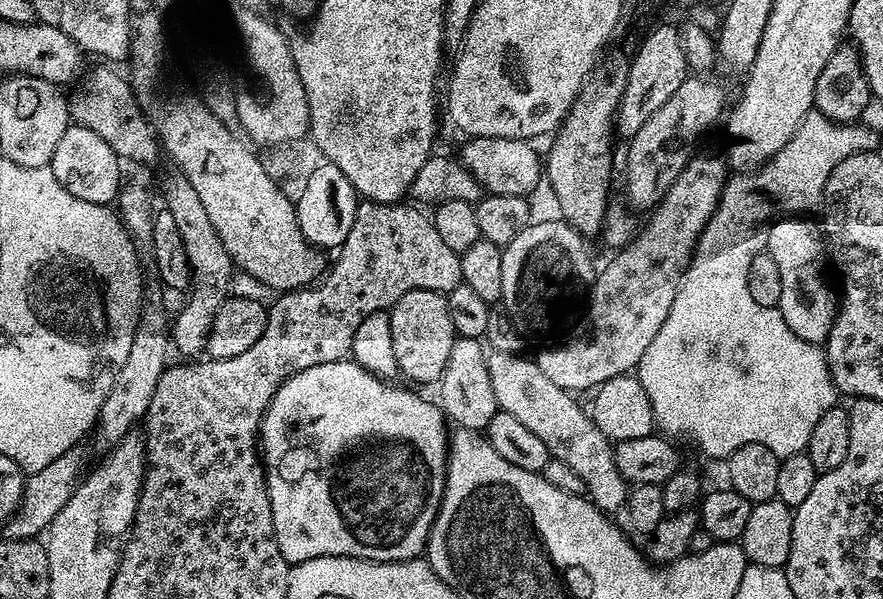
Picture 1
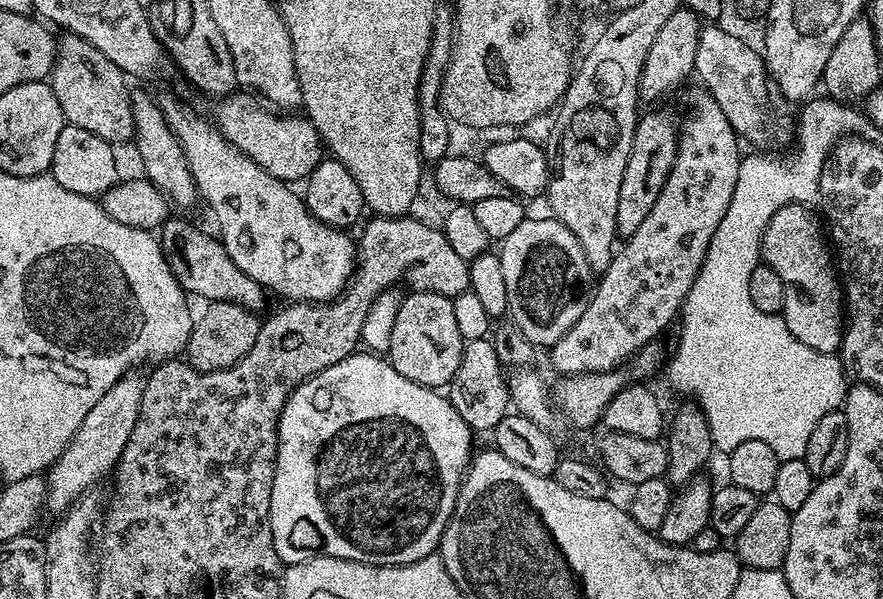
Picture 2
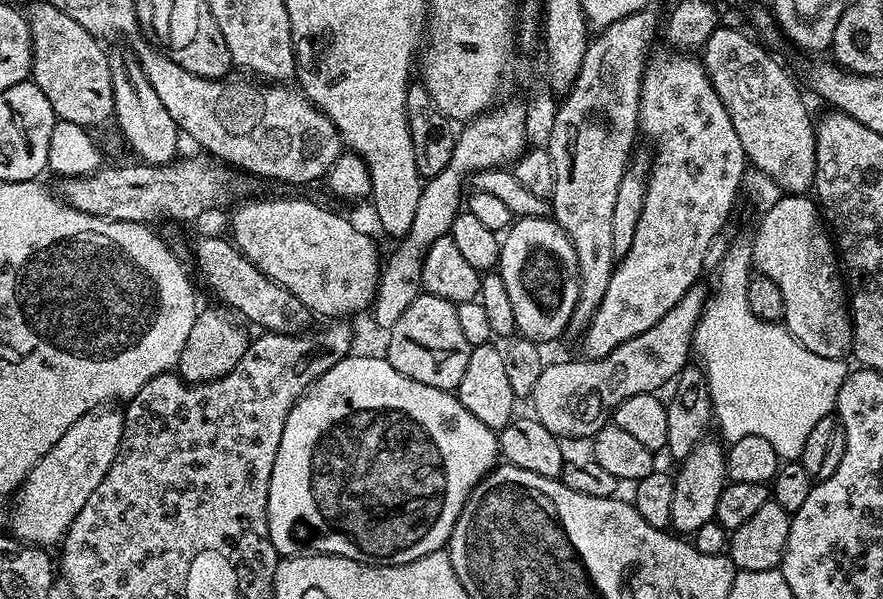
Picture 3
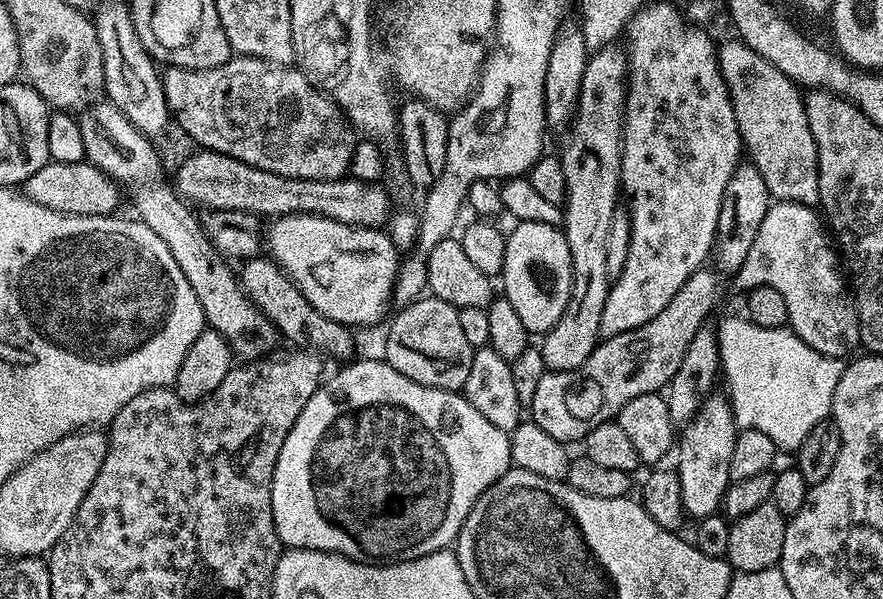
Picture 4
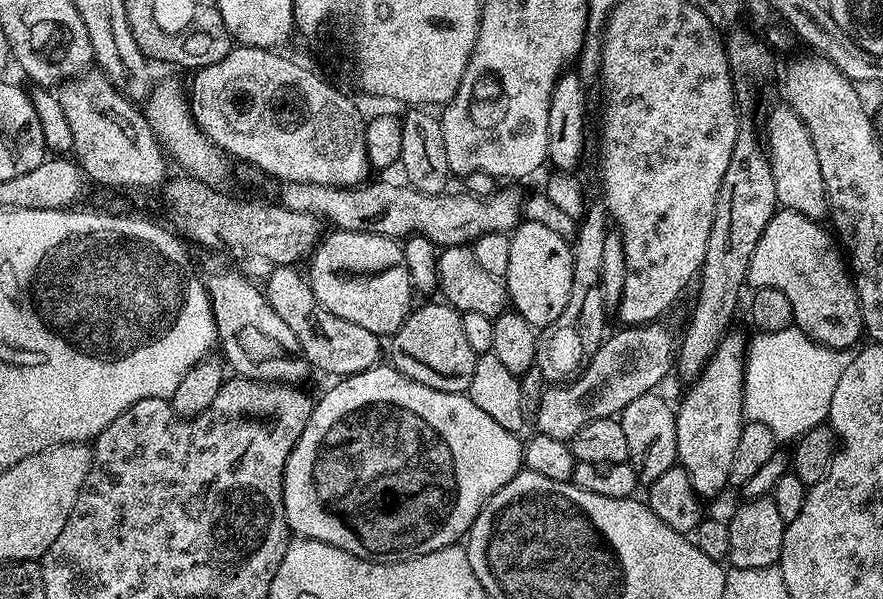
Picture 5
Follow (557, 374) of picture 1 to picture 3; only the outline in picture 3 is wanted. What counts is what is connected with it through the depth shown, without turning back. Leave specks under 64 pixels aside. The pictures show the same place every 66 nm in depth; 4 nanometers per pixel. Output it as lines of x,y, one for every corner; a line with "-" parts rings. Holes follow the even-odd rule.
692,54
671,55
653,55
644,66
640,87
639,131
656,147
656,157
650,160
646,202
642,206
642,218
638,218
634,242
627,254
619,257
606,294
582,333
583,355
590,360
600,359
624,342
645,333
673,310
687,291
698,283
704,259
736,204
740,184
742,188
746,180
746,157
742,142
738,142
738,133
730,122
730,114
715,93
703,63

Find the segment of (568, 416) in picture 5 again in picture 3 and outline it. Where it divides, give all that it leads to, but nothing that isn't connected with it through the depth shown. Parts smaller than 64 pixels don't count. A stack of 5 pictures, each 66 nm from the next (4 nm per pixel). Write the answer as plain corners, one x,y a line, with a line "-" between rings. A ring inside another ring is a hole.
698,282
692,286
665,317
660,318
645,333
638,334
637,338
632,338
612,350
610,354
594,360
579,358
580,360
568,362
547,363
538,381
535,382
530,397
530,403
534,408
532,410
533,417
542,422
542,426
546,427
546,430
561,440
567,440
567,438
588,440
600,428
609,423
616,408
626,399
634,397
635,394
654,394
661,391
660,388
666,382
671,383
679,375
681,369
687,367
688,358
692,356
697,323
710,298
709,287
707,289
703,284

